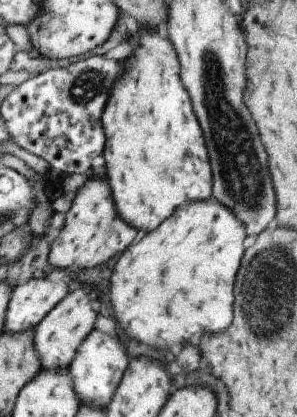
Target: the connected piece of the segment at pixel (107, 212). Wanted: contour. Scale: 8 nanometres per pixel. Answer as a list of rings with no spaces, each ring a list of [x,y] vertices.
[[[87,174],[86,181],[75,191],[75,196],[65,213],[65,222],[47,253],[53,269],[84,270],[104,263],[125,249],[138,237],[138,231],[130,227],[115,210],[108,182],[102,176]]]

